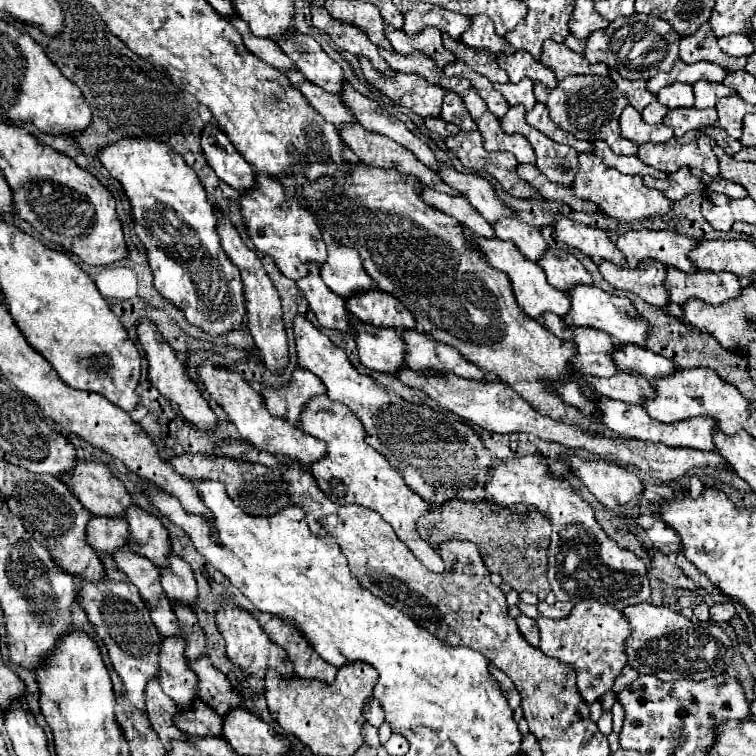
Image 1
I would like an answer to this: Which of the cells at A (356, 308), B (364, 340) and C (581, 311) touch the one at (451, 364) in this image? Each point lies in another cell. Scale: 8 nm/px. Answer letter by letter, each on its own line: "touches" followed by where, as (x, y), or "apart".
A: touches (408, 329)
B: touches (404, 348)
C: apart

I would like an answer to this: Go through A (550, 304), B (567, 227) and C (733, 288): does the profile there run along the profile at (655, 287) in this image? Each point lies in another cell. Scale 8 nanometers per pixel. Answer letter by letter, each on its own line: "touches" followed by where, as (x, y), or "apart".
A: apart
B: touches (611, 261)
C: touches (664, 285)

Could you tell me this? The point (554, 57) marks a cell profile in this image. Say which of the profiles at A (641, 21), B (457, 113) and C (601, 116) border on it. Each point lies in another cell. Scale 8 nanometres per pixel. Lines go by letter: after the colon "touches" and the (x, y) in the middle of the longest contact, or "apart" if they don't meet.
A: touches (595, 63)
B: apart
C: touches (584, 74)

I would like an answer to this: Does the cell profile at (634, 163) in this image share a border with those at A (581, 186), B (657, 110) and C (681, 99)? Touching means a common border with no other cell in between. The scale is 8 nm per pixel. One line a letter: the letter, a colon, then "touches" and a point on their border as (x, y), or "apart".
A: touches (614, 167)
B: apart
C: apart

